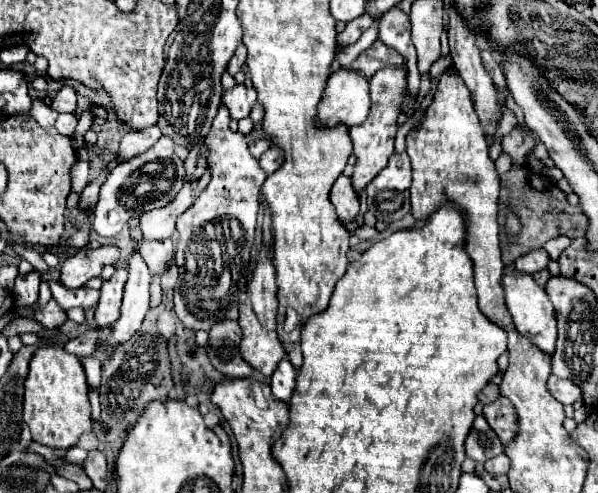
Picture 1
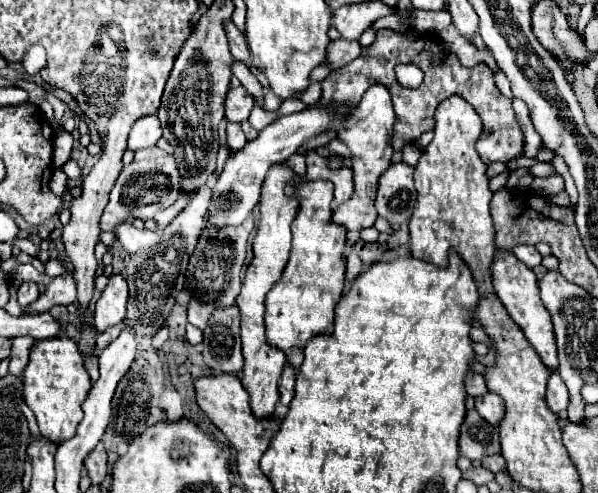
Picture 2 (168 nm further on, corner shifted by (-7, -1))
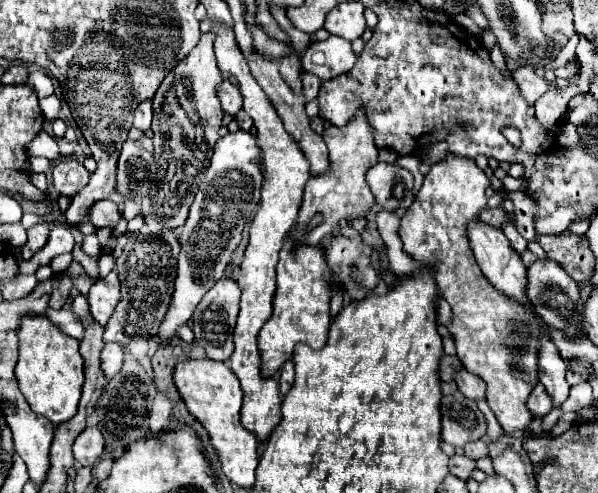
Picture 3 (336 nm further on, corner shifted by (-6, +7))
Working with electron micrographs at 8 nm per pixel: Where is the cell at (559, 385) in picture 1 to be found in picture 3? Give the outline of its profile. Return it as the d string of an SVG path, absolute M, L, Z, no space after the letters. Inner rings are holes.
M537 384L533 388L533 392L531 392L531 396L529 396L529 400L525 404L527 404L529 412L533 412L533 418L543 418L553 408L551 398L547 396L547 392L545 392L545 388L541 384Z

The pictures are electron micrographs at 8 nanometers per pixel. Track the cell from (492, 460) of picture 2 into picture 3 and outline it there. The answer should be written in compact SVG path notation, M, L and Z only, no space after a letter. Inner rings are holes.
M477 440L477 442L473 442L473 444L467 444L465 450L463 450L463 454L469 456L469 458L473 458L473 460L485 458L485 456L487 456L487 446L485 446L483 440Z

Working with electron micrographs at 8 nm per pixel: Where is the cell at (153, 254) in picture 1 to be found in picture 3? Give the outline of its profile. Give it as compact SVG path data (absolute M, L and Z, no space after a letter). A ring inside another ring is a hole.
M109 198L105 200L97 200L97 204L93 204L93 208L89 208L89 222L95 228L103 228L103 226L115 226L119 222L121 214L117 210L117 204Z

